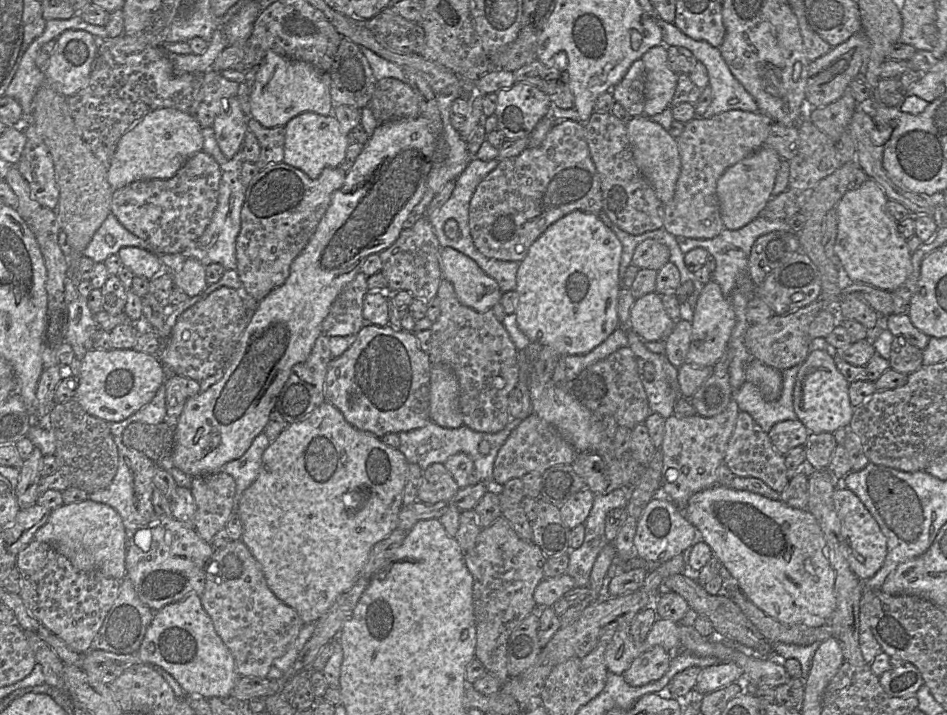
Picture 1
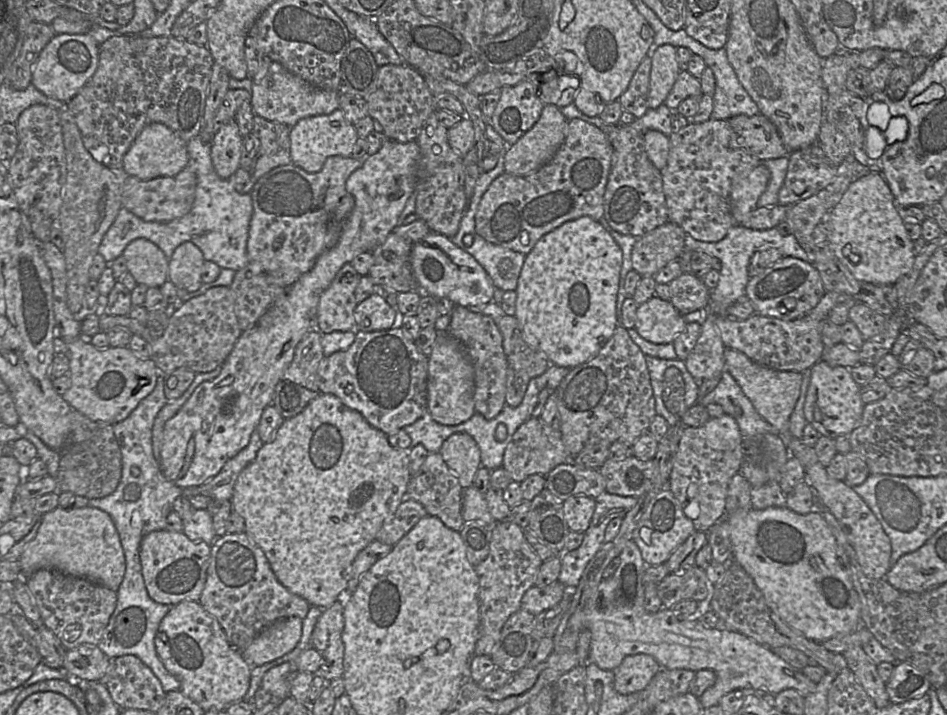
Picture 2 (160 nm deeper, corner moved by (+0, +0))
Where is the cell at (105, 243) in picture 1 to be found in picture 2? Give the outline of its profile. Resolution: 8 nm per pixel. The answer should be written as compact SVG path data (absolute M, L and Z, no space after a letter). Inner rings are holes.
M200 135L187 143L187 151L189 162L185 168L189 168L197 177L191 210L181 218L161 223L144 221L122 207L98 248L98 254L107 263L122 256L133 240L144 238L158 246L169 260L179 245L192 242L202 251L205 260L216 263L222 269L237 272L248 265L247 241L253 214L251 194L238 193L229 179L218 176L211 158L211 143L203 141Z

